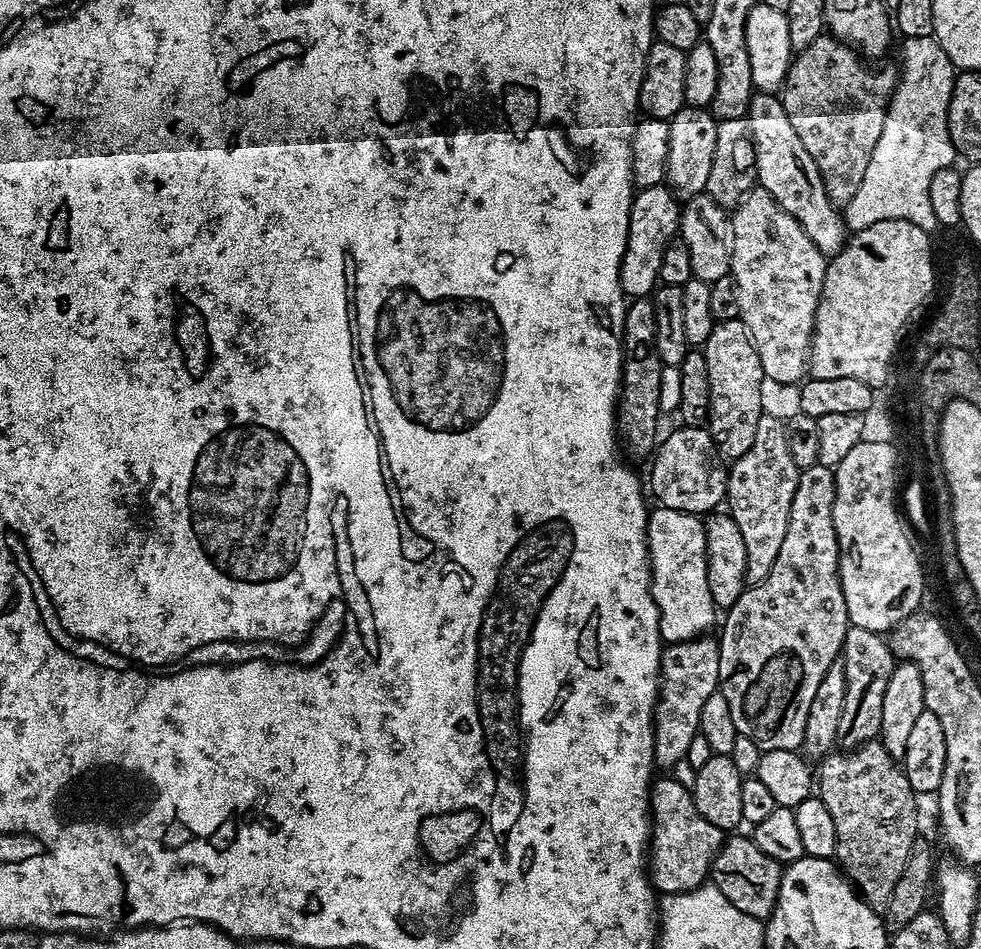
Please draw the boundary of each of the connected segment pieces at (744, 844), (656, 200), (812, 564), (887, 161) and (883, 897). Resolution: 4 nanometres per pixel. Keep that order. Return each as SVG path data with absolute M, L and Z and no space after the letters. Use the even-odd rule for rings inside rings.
M732 834L725 839L712 863L711 883L715 884L742 914L750 914L750 918L758 918L762 922L771 916L778 902L778 890L782 882L784 868L770 854L762 854L758 846L747 835Z
M664 184L639 189L630 206L630 226L626 234L626 250L620 263L620 285L628 298L648 298L656 291L660 279L662 254L680 231L681 205Z
M818 462L800 469L794 502L790 502L790 522L786 522L786 539L782 542L782 550L778 550L778 559L774 566L770 566L770 574L766 574L762 582L745 587L738 602L727 608L725 616L728 617L718 635L718 691L730 706L737 733L750 738L761 752L794 752L803 745L810 702L822 683L822 674L826 674L841 655L846 630L850 627L846 598L840 585L838 538L832 521L835 477L833 469Z
M935 35L922 38L910 36L903 43L900 48L896 89L893 90L888 110L884 113L884 125L878 134L878 142L870 154L870 166L866 166L862 186L858 186L854 198L850 198L850 202L842 208L844 227L849 233L866 230L866 226L874 226L874 222L887 220L909 220L923 232L931 233L937 223L930 206L930 178L934 178L938 170L951 167L957 159L956 147L952 144L948 129L948 111L958 69L950 62L946 50L942 50Z
M874 739L868 744L863 744L860 748L833 751L825 756L823 760L819 761L818 795L822 802L826 802L826 810L830 810L830 815L834 817L834 827L838 833L835 859L838 861L839 867L842 869L845 877L854 885L857 893L859 893L863 900L875 912L883 913L890 902L890 894L894 894L894 885L897 884L898 878L902 874L902 866L906 866L906 854L910 854L910 846L918 838L918 832L916 832L916 800L918 800L918 793L910 786L903 767L884 749L883 743L879 739Z

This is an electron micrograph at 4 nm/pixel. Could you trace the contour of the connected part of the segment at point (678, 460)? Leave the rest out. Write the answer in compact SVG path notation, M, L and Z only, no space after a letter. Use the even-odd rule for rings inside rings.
M679 426L668 437L659 441L658 447L655 449L654 455L651 457L652 463L652 488L650 484L650 492L656 495L655 503L662 508L669 508L670 510L678 510L679 512L695 512L697 514L708 514L713 510L719 509L725 503L728 494L728 468L725 461L722 459L720 452L716 448L716 443L712 441L712 435L708 433L707 427L701 426L698 428L690 428L687 426Z

